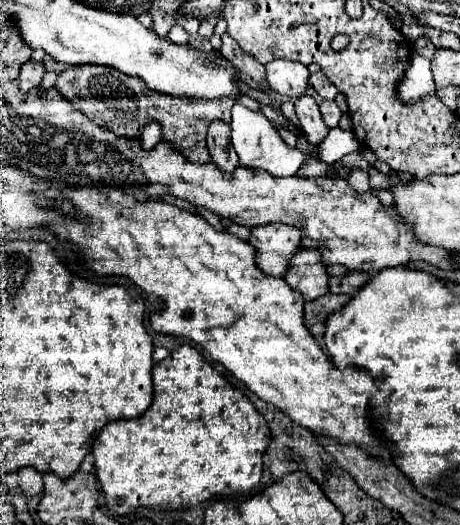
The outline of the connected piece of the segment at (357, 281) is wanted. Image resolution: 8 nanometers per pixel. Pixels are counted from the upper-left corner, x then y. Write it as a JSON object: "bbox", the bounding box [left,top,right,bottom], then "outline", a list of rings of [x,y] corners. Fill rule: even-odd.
{"bbox":[330,271,370,295],"outline":[[[356,271],[348,273],[346,277],[332,277],[330,291],[354,295],[354,291],[360,291],[360,287],[364,287],[364,283],[368,283],[368,279],[370,279],[368,273],[356,273]]]}

